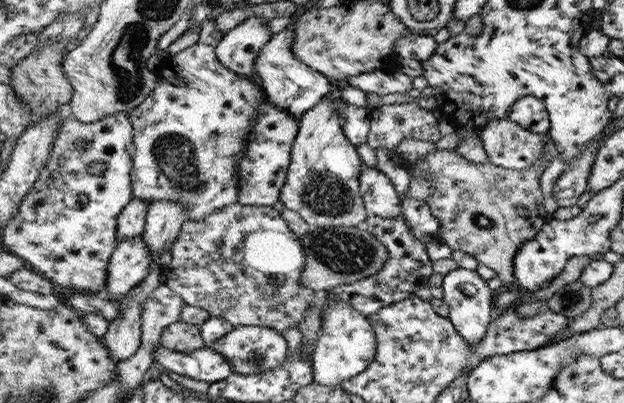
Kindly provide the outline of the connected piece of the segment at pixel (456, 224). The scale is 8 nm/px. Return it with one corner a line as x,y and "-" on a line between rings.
552,136
545,140
545,148
540,163
525,171
502,168
486,161
472,164
467,157
454,149
442,149
428,153
416,160
409,169
421,172
428,169
426,177
431,177
435,191
425,202
434,218
439,220
439,241
453,251
470,254
480,267
495,270
496,278
503,283
503,290
516,287
515,257
524,242
534,239
542,227
551,221
543,205
541,178
544,170
559,154
558,144

